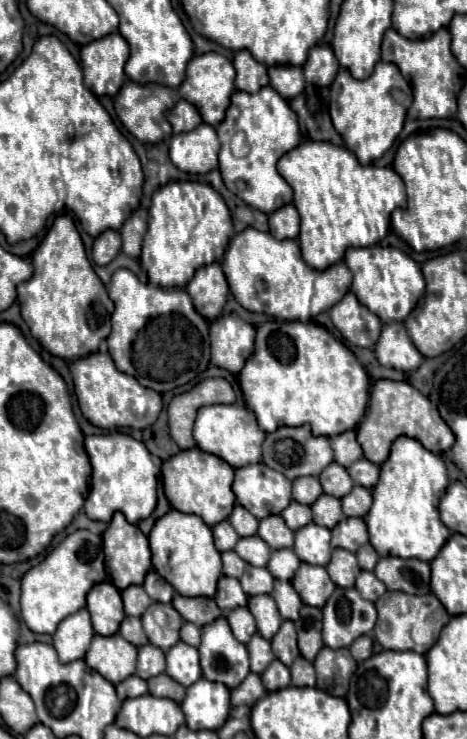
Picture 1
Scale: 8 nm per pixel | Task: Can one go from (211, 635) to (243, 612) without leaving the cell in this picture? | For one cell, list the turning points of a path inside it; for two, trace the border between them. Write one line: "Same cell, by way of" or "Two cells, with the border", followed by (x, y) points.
Two cells, with the border (226, 614), (227, 621), (231, 626), (231, 631), (233, 632), (233, 635), (235, 635), (235, 637), (241, 643), (246, 644)

